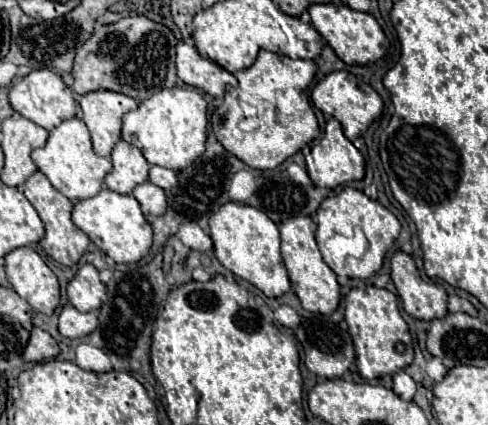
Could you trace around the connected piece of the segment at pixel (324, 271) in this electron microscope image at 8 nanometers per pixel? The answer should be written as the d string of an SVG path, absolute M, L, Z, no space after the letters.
M296 216L288 220L280 228L282 258L288 270L292 288L302 302L302 308L308 312L316 312L316 314L332 314L340 304L340 286L336 282L336 274L326 266L326 262L320 256L318 244L314 240L314 232L316 232L316 224L308 216Z

